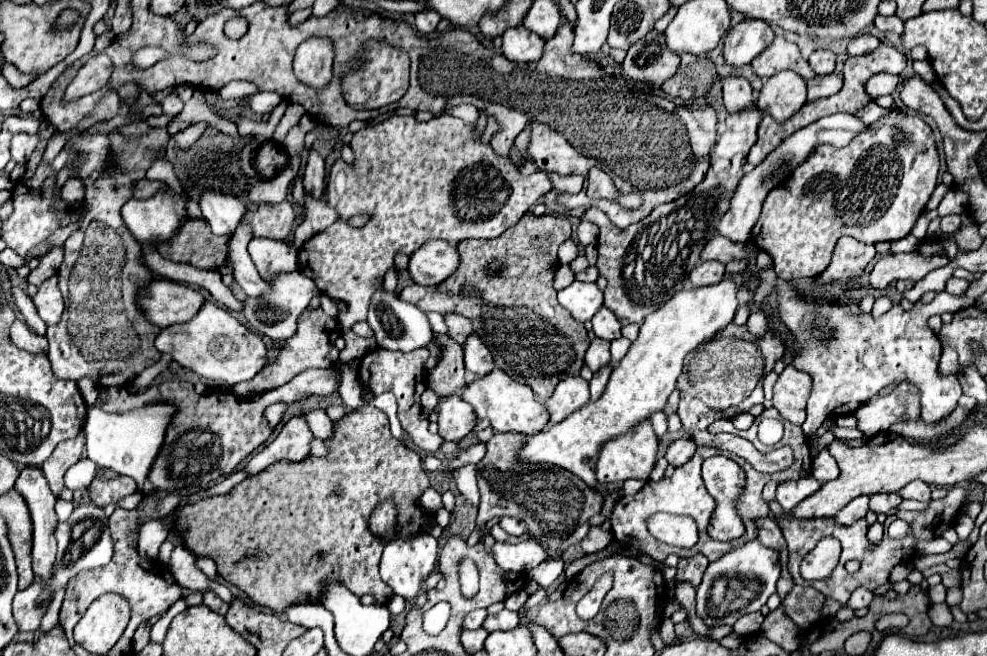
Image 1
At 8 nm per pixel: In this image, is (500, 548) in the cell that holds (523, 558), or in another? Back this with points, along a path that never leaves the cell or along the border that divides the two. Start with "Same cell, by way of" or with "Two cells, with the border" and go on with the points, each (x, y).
Same cell, by way of (511, 557)

